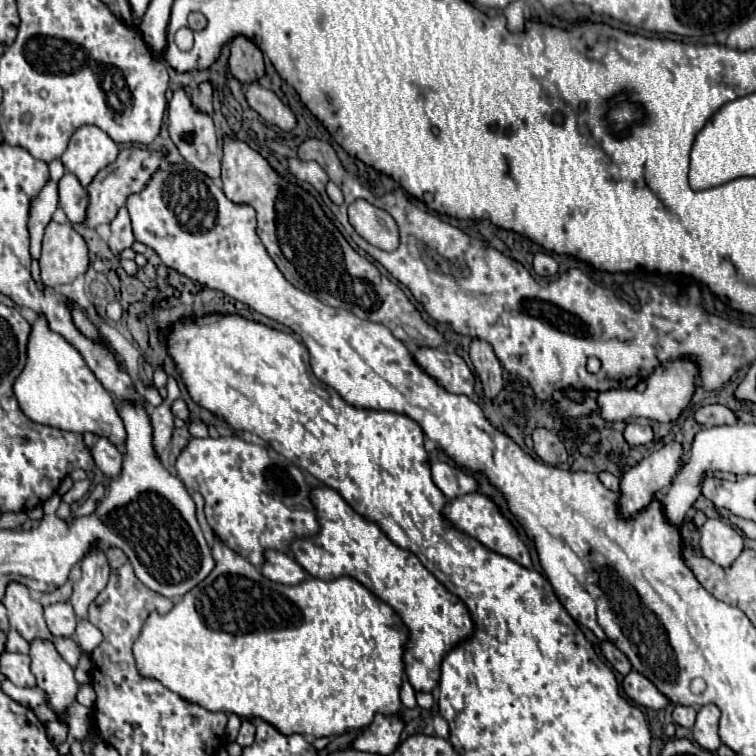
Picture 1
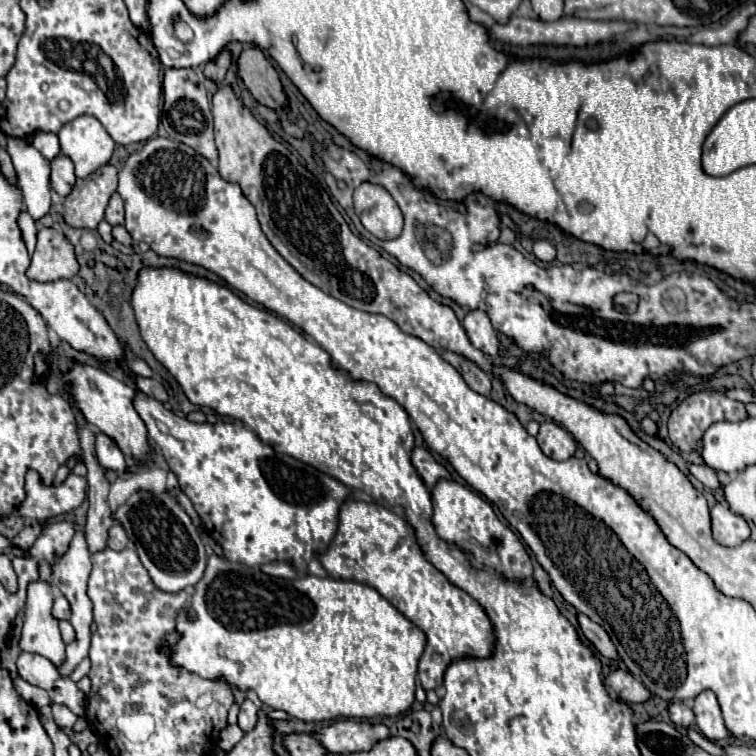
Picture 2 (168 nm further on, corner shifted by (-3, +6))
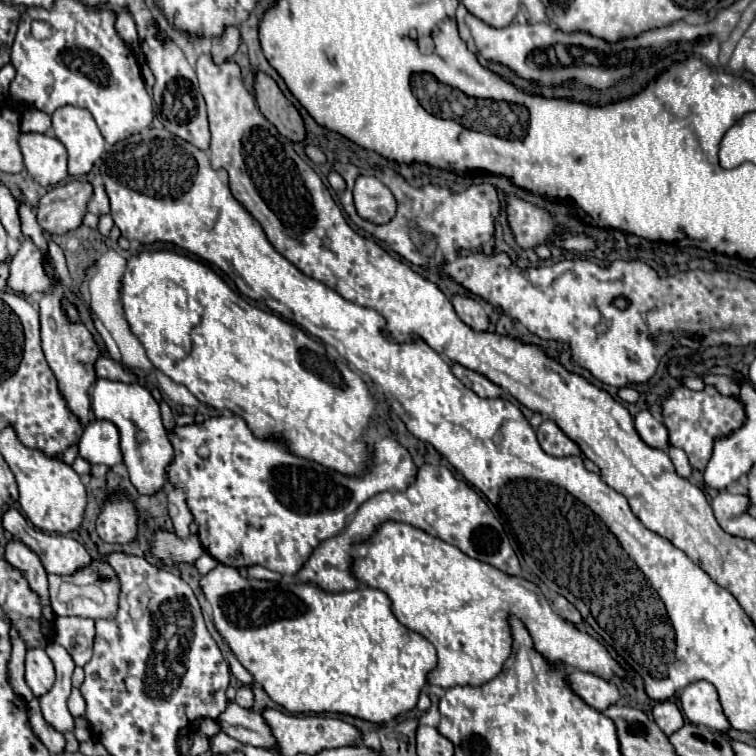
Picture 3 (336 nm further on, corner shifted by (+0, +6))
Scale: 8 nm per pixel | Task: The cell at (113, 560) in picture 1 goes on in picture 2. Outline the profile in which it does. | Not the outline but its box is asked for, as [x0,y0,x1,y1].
[108,524,128,550]

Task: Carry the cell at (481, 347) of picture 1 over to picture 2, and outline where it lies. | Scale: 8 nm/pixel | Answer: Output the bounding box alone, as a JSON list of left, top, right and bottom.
[462,310,498,356]

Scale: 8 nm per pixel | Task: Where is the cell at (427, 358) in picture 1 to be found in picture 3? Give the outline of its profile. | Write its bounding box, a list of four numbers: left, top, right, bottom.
[451,362,503,398]

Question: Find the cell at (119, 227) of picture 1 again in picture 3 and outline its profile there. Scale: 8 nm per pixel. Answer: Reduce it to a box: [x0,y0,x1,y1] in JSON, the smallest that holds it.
[87,178,109,216]

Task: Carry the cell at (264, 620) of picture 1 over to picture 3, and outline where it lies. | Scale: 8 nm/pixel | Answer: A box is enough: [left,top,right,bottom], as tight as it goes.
[201,564,437,722]

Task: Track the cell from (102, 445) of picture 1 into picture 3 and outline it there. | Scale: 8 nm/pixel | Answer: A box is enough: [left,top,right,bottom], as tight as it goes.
[78,420,121,468]

